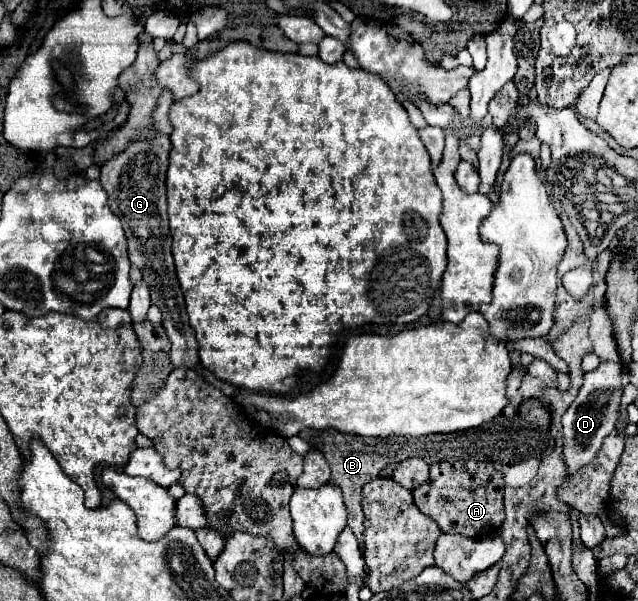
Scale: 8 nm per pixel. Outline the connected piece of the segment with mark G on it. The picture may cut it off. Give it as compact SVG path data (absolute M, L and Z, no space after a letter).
M156 134L152 142L136 140L122 154L116 154L112 160L100 168L100 184L108 192L108 204L114 214L120 218L126 238L128 238L128 256L130 262L142 270L144 280L150 284L152 302L162 312L162 324L172 342L170 358L174 368L198 370L198 344L192 326L188 324L188 312L184 306L184 296L176 278L174 258L172 258L172 236L168 230L168 212L166 212L166 170L170 154L170 138L166 134Z

